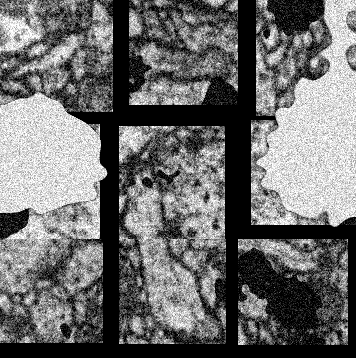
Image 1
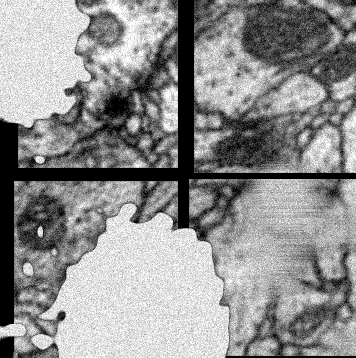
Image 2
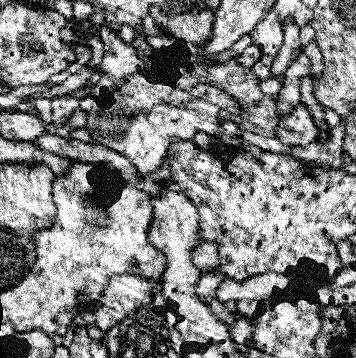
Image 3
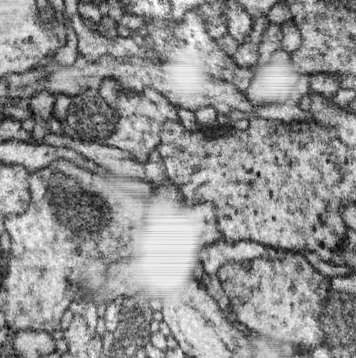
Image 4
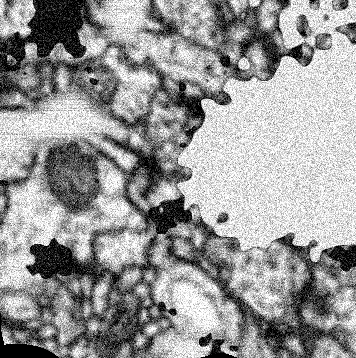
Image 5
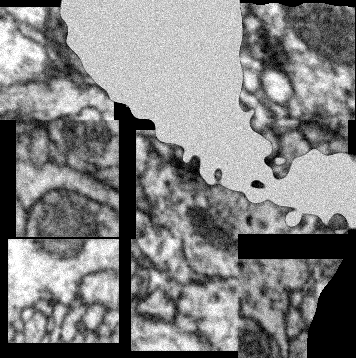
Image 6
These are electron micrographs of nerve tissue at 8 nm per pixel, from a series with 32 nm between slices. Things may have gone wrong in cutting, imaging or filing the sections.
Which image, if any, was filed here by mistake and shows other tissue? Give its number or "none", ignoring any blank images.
2

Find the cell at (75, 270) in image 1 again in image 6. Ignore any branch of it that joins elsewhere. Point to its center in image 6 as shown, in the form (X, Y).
(93, 288)

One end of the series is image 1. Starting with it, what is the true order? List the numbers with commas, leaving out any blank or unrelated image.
1, 3, 4, 5, 6

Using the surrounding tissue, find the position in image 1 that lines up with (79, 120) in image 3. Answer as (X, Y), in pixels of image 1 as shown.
(68, 99)

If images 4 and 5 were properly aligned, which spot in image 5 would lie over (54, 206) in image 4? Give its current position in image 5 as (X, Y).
(52, 174)

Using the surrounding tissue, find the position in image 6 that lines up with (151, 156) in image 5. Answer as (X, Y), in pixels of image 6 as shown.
(147, 214)

